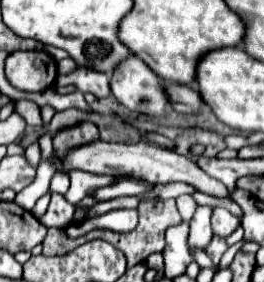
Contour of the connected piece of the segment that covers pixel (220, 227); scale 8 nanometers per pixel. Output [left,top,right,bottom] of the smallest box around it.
[211,207,239,237]

